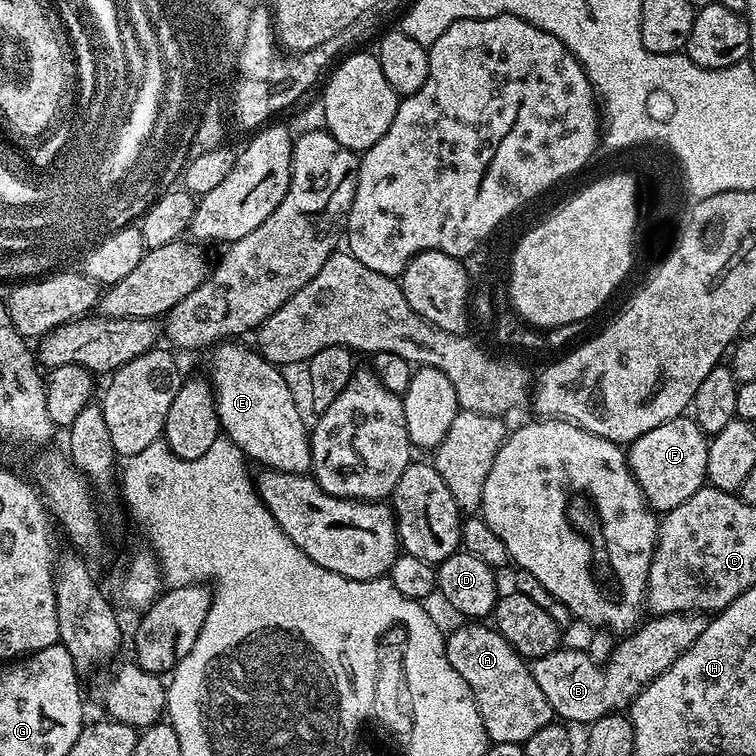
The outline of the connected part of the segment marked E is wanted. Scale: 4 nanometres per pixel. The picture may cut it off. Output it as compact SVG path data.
M220 342L211 349L212 361L208 364L207 375L210 377L210 383L212 385L212 394L216 398L216 417L220 420L220 426L223 435L227 439L233 440L237 446L243 450L245 457L249 461L264 464L265 469L271 470L273 472L298 472L301 474L307 473L312 467L312 441L310 439L310 428L306 423L304 425L304 416L302 413L296 409L296 396L292 393L292 388L288 385L288 380L283 376L281 369L275 364L271 364L267 358L261 356L259 351L255 347L243 348L240 342Z

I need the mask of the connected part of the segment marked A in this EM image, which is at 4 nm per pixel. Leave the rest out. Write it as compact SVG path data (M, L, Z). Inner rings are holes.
M464 622L461 628L449 631L444 641L446 658L450 658L450 666L466 678L489 741L522 746L532 734L553 723L554 713L550 702L546 702L546 694L542 694L538 682L534 682L529 661L519 656L495 627L488 625L487 628L484 624L487 623Z

